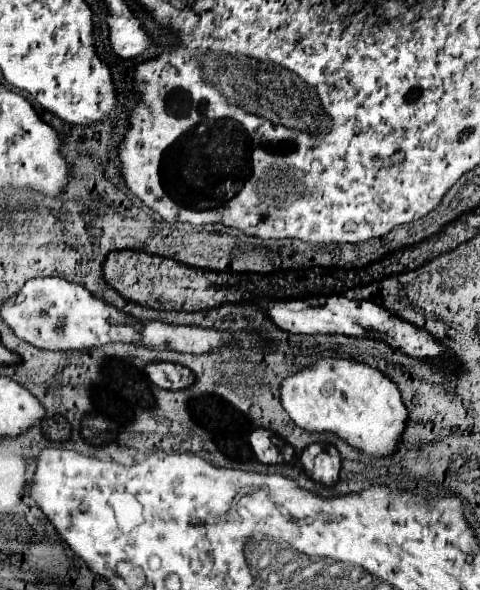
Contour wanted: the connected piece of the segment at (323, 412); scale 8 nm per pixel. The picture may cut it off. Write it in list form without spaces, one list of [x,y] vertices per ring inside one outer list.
[[[328,358],[326,364],[312,364],[280,386],[280,402],[294,424],[314,432],[336,432],[366,454],[388,456],[396,450],[408,418],[396,384],[380,370],[350,358]]]

